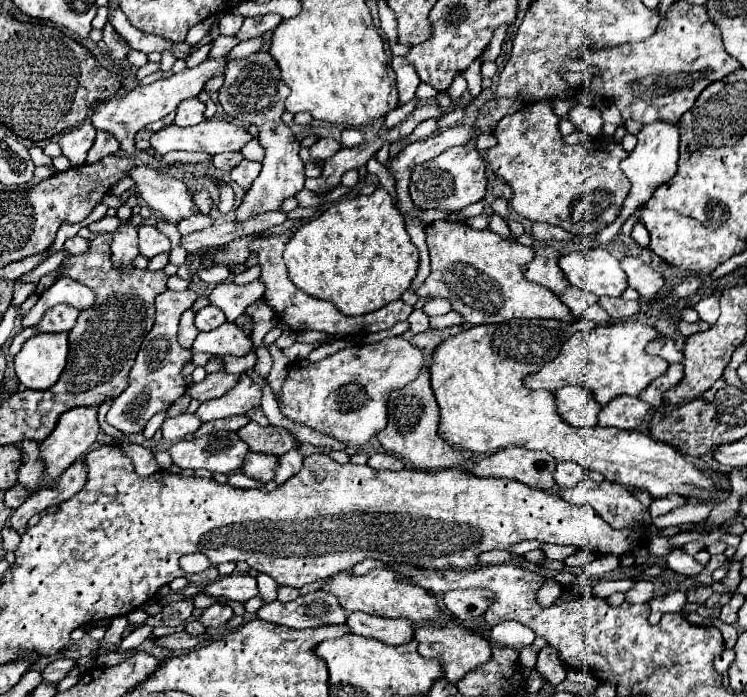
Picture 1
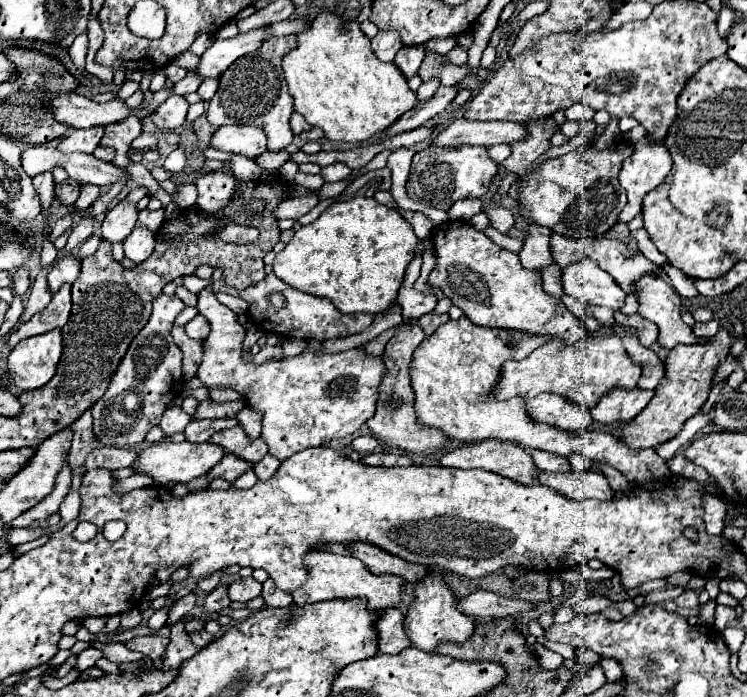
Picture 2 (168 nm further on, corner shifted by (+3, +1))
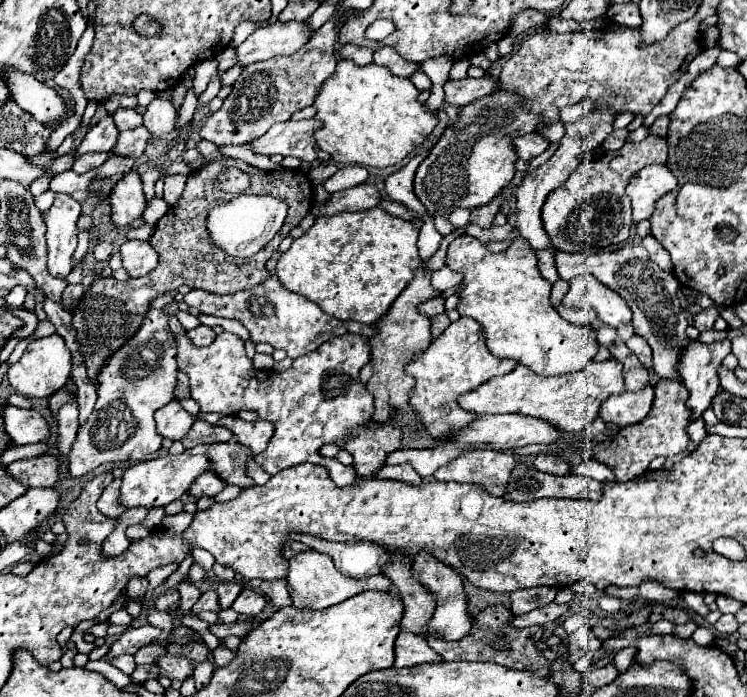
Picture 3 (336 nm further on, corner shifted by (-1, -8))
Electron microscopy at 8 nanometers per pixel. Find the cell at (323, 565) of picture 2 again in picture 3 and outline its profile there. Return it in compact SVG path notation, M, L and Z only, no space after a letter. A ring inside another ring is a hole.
M306 551L306 553L300 553L300 555L292 557L286 581L288 581L290 597L292 597L294 605L300 607L300 609L304 609L304 607L326 609L326 607L342 603L342 601L358 595L358 593L364 593L364 591L386 593L386 591L390 591L390 585L392 585L392 581L386 575L374 575L374 577L368 577L368 579L346 577L334 567L334 561L330 561L330 557L326 557L324 553L318 553L318 551Z

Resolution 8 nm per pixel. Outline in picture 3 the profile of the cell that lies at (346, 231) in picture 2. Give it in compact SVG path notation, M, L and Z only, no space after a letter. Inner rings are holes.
M380 207L356 213L338 213L332 217L318 217L316 223L300 239L296 239L286 253L282 253L276 275L288 291L314 301L324 313L340 321L354 319L360 323L376 323L388 313L396 297L406 289L410 279L414 279L414 273L422 263L418 257L416 241L418 229L412 223L394 217Z

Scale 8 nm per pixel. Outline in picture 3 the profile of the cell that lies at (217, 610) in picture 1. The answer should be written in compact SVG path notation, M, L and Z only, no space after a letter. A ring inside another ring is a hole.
M230 581L230 583L222 583L222 585L216 589L220 609L228 609L228 607L232 607L232 603L234 603L234 599L240 595L240 591L242 591L242 585L238 585L238 583L234 583L234 581Z

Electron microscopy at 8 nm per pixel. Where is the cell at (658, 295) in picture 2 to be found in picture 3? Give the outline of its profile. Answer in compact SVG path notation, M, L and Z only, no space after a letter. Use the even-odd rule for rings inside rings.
M688 339L686 349L682 349L682 357L678 361L678 375L682 377L686 389L690 391L686 405L692 407L692 419L702 417L712 397L716 395L720 387L716 371L728 353L730 353L728 339L710 345Z

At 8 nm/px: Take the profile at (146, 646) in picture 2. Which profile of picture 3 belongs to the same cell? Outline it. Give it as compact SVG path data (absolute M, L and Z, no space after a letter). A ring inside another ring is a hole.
M120 655L120 657L112 659L110 663L112 663L116 669L120 669L122 673L126 673L126 675L130 675L130 673L136 669L136 661L134 661L134 655Z

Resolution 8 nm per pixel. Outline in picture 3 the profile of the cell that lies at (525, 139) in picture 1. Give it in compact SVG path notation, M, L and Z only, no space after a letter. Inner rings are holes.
M648 135L642 143L626 140L624 147L608 153L596 161L582 161L562 187L548 195L542 209L542 223L552 239L552 245L560 251L584 251L598 253L614 243L622 243L630 235L632 207L628 203L626 185L628 179L650 163L666 163L666 139Z

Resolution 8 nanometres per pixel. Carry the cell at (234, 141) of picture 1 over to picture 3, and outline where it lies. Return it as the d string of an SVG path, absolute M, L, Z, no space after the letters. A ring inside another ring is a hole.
M286 121L286 123L278 123L272 125L270 131L258 139L254 139L252 143L248 143L252 147L254 153L260 155L294 155L302 161L312 163L316 159L316 151L314 151L314 129L318 129L318 121Z

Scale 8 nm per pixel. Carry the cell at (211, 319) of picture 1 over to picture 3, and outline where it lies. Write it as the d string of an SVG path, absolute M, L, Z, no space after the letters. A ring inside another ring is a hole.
M198 325L196 329L188 331L186 335L188 335L188 339L190 339L196 347L206 347L206 345L210 345L210 343L216 339L214 329L212 329L212 327L206 327L206 325Z

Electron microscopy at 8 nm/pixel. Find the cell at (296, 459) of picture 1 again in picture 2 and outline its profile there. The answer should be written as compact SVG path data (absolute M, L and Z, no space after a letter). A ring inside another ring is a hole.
M264 456L258 464L254 464L254 474L260 478L260 480L268 480L280 466L280 460L274 460L272 456Z

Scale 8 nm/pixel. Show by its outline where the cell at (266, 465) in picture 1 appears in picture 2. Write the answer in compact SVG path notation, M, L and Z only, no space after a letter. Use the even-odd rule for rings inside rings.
M226 454L222 458L222 462L218 462L214 468L210 468L210 472L206 476L208 478L224 478L224 480L232 482L232 480L236 480L248 468L252 468L252 464L246 464L244 460L238 460L238 456Z

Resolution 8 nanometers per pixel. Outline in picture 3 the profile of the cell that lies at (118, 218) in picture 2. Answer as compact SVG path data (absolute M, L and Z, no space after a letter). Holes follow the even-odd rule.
M136 171L124 175L110 193L112 221L118 227L130 227L130 223L142 217L146 209L146 199L142 193L142 179Z

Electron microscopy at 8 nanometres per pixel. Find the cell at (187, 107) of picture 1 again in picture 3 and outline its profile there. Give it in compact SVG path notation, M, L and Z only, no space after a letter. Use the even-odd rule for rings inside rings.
M154 99L144 113L144 127L152 137L170 137L176 131L178 111L170 101Z

